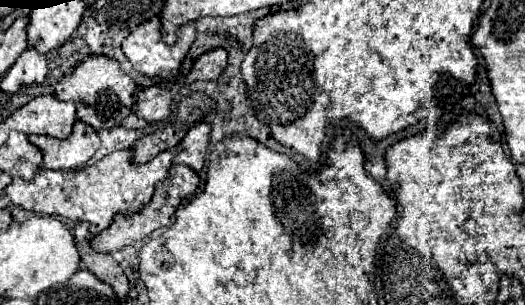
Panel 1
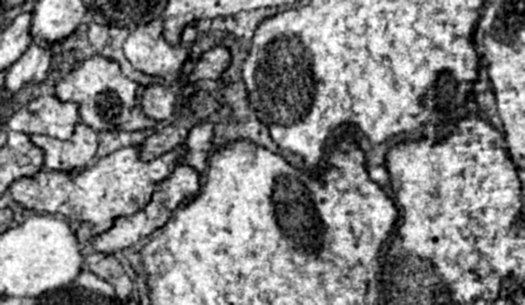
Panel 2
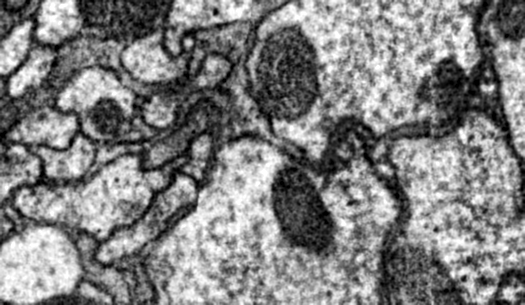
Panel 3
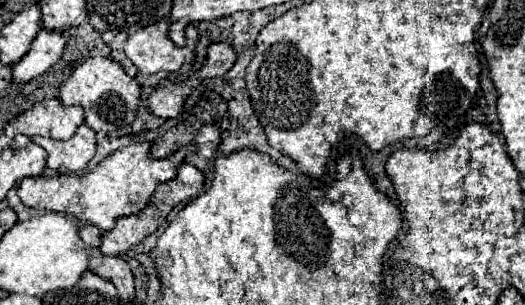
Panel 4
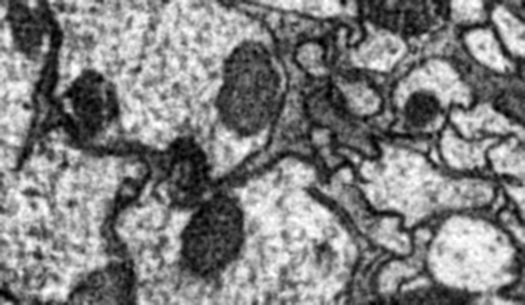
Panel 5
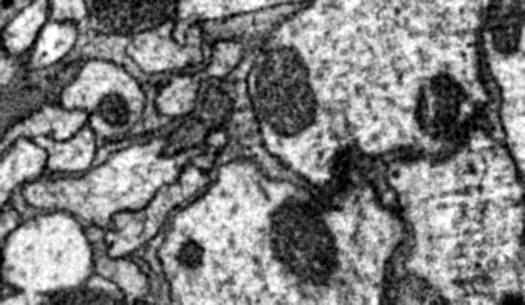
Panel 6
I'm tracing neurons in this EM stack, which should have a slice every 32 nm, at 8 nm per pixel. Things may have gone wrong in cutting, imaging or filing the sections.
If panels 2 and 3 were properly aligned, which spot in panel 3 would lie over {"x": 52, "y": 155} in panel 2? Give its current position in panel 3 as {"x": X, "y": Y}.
{"x": 50, "y": 165}

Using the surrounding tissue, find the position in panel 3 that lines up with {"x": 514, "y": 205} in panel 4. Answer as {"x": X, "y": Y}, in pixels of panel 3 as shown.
{"x": 516, "y": 195}

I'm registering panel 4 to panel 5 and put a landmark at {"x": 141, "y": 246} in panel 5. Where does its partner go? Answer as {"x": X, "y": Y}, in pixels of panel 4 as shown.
{"x": 374, "y": 246}

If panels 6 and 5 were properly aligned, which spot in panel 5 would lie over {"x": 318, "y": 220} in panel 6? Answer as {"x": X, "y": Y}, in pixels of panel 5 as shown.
{"x": 197, "y": 220}

